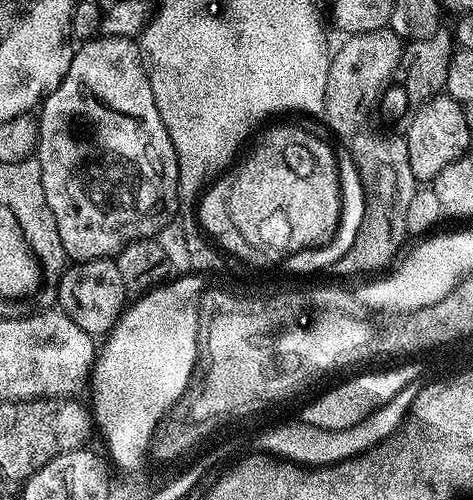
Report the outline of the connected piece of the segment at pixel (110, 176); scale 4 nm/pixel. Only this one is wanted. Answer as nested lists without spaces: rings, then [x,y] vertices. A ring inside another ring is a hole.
[[[97,36],[91,41],[85,41],[73,52],[72,62],[57,87],[47,97],[43,98],[38,109],[38,139],[36,140],[35,160],[40,163],[42,171],[42,187],[46,191],[46,203],[52,213],[54,223],[58,227],[59,238],[65,255],[73,262],[89,261],[99,257],[115,258],[130,243],[143,237],[156,237],[164,225],[174,217],[178,206],[176,197],[179,195],[180,172],[178,171],[178,155],[166,127],[162,123],[162,115],[158,111],[158,103],[154,103],[154,91],[148,78],[146,61],[142,50],[133,38],[112,38]]]

